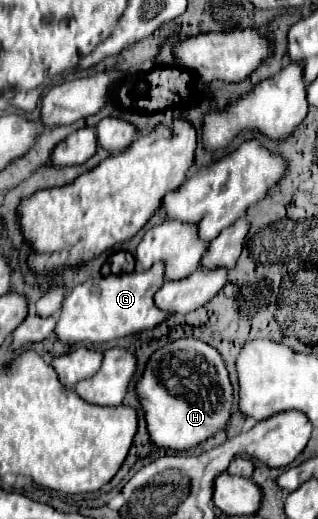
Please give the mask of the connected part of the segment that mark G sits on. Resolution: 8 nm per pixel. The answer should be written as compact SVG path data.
M154 263L154 267L150 267L148 271L142 271L138 267L128 275L90 277L88 281L76 285L72 293L64 297L54 333L64 345L76 345L80 341L104 343L152 329L170 317L170 313L164 313L154 305L154 293L160 289L162 283L164 283L162 263Z

